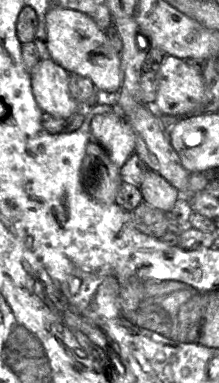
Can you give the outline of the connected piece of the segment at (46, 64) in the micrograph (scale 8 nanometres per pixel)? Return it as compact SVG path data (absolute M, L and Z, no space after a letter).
M52 59L40 60L31 72L35 100L44 113L68 118L81 109L72 97L69 73Z

